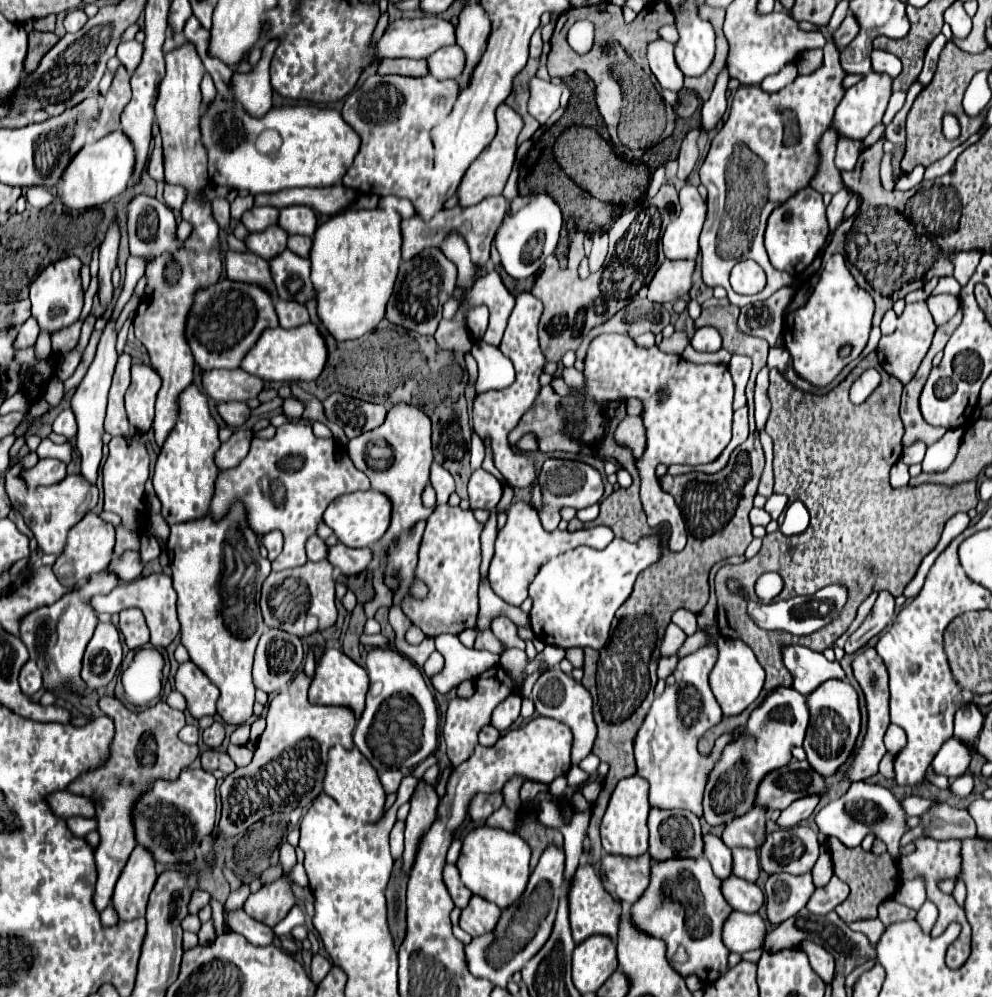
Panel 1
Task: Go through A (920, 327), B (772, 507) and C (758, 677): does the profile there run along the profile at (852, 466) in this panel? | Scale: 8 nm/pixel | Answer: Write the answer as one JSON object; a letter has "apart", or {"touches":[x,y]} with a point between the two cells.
{"A":{"touches":[888,372]},"B":{"touches":[783,494]},"C":{"touches":[753,654]}}

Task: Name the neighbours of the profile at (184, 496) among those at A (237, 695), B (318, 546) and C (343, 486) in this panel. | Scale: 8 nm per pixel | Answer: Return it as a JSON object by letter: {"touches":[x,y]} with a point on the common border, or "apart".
{"A":{"touches":[190,520]},"B":"apart","C":{"touches":[214,492]}}

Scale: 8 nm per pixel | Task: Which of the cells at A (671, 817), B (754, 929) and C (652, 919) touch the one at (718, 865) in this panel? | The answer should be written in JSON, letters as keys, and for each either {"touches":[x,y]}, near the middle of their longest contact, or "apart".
{"A":{"touches":[703,842]},"B":"apart","C":{"touches":[711,867]}}

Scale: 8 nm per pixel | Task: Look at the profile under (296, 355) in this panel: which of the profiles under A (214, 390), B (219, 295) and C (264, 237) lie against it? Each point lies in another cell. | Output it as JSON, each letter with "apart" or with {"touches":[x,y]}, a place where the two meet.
{"A":{"touches":[252,374]},"B":{"touches":[255,341]},"C":"apart"}

